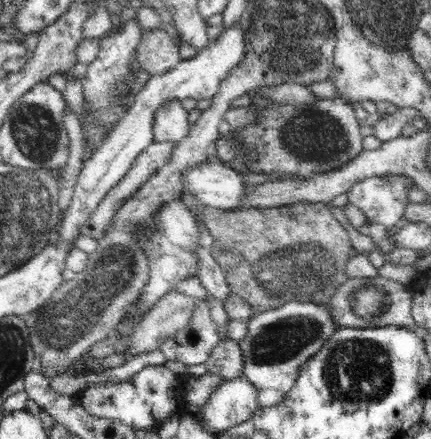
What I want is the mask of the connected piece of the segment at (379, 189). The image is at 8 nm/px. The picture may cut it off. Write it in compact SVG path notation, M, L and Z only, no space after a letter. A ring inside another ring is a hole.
M374 175L354 184L347 196L364 213L366 224L380 223L390 230L402 218L412 186L414 179L404 175Z

